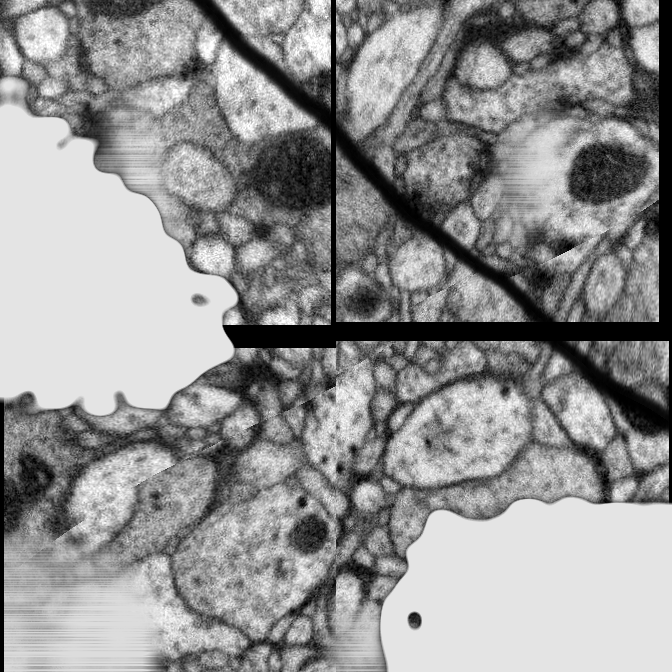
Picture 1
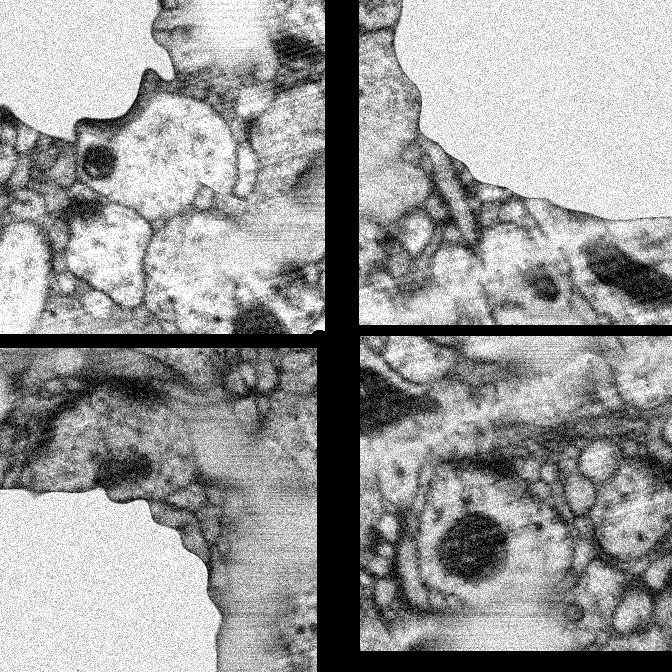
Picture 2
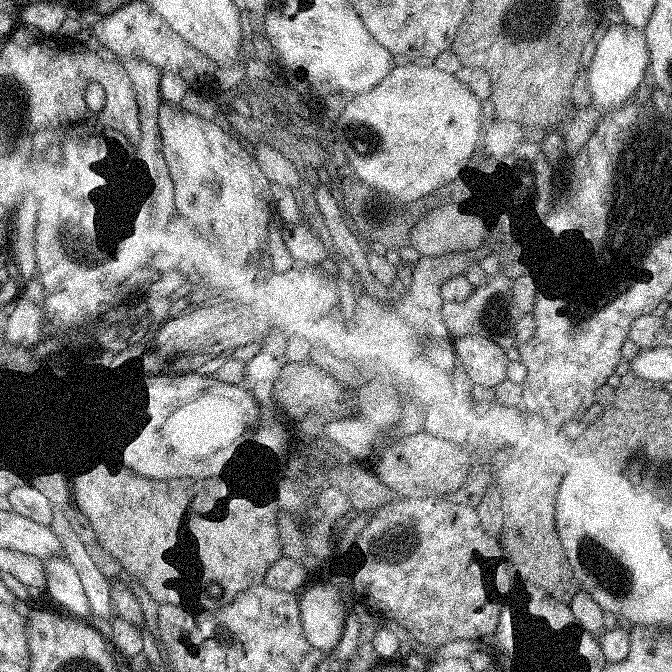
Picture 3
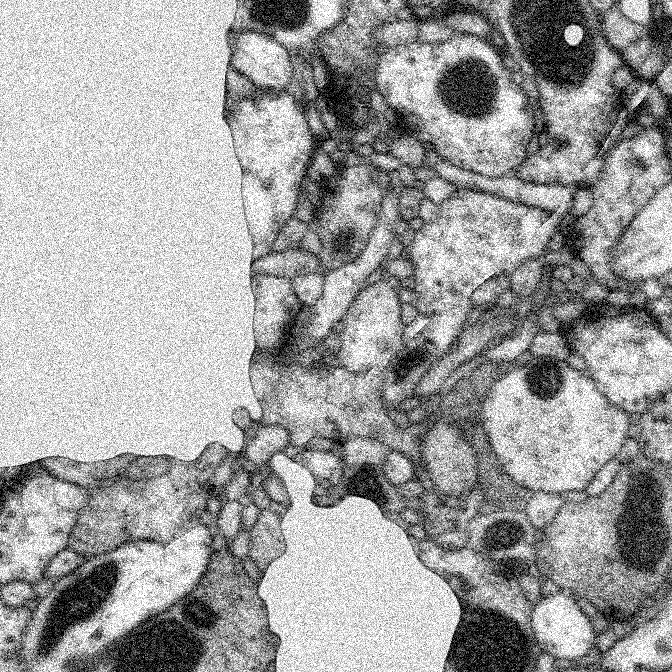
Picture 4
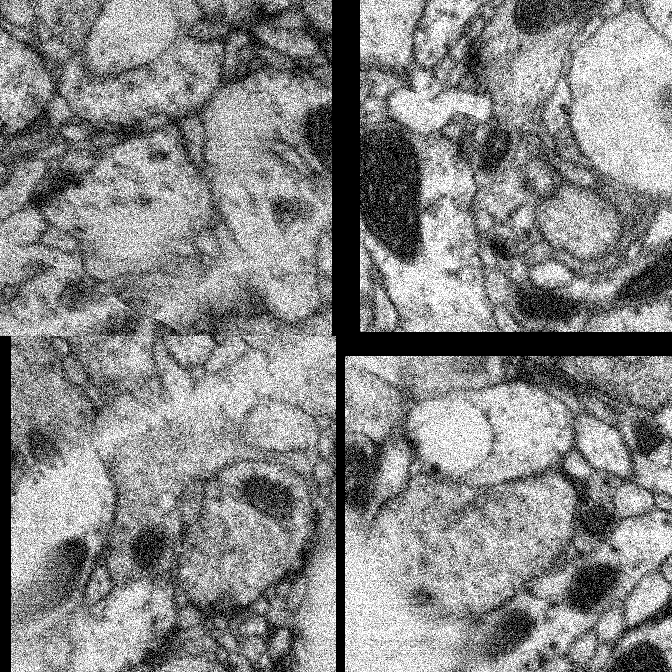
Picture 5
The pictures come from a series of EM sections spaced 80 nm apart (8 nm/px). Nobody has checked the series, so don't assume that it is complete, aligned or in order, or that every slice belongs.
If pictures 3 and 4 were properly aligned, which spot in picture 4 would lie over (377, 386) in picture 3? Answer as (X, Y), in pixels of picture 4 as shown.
(277, 360)

